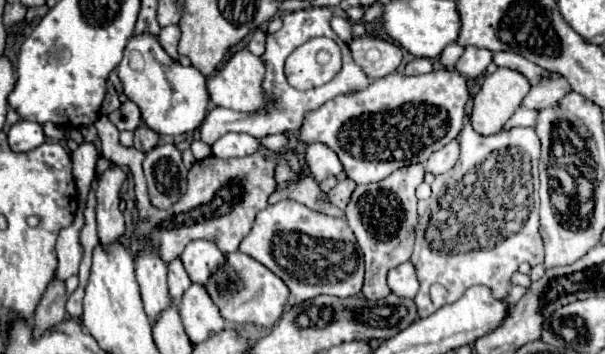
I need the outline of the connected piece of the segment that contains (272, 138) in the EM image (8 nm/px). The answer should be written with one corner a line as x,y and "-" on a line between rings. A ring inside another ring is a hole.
270,134
270,136
262,138
260,142
262,142
266,148
270,148
270,150
282,150
282,148
286,148
286,144
288,144
288,136
286,136
286,134

